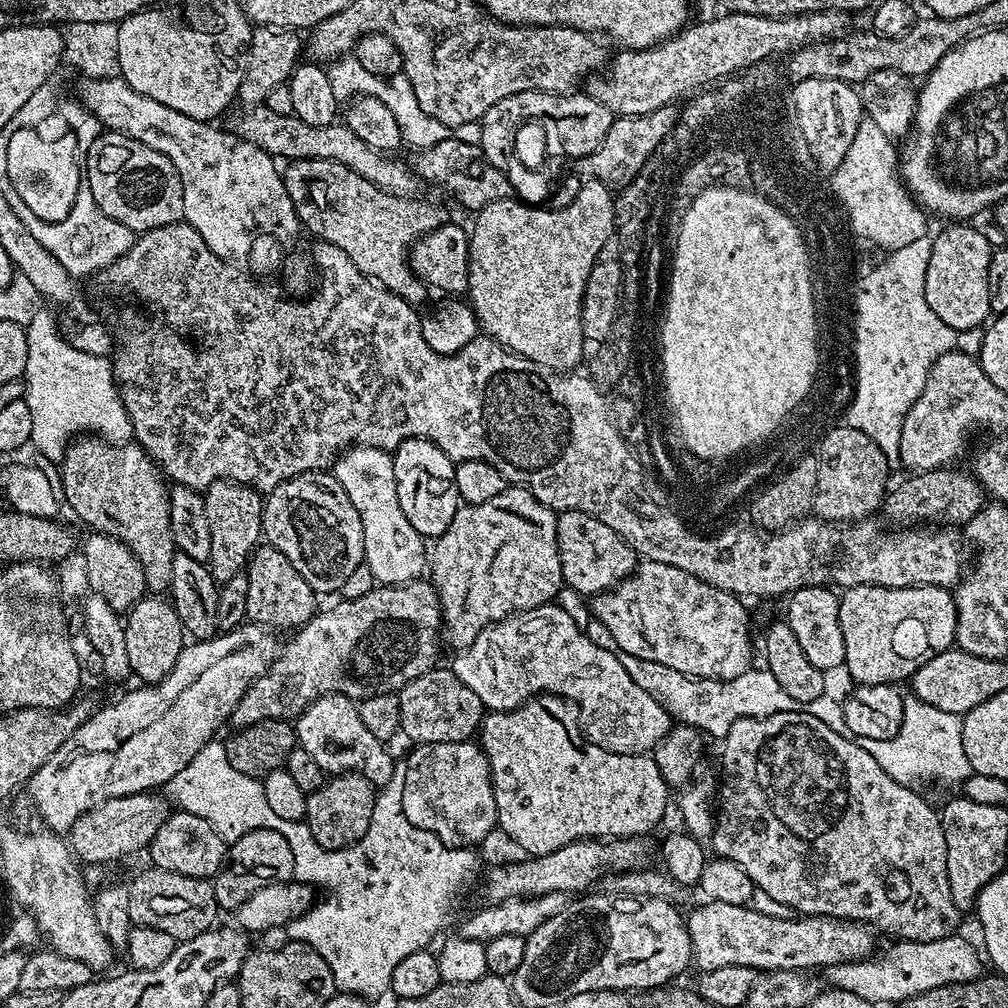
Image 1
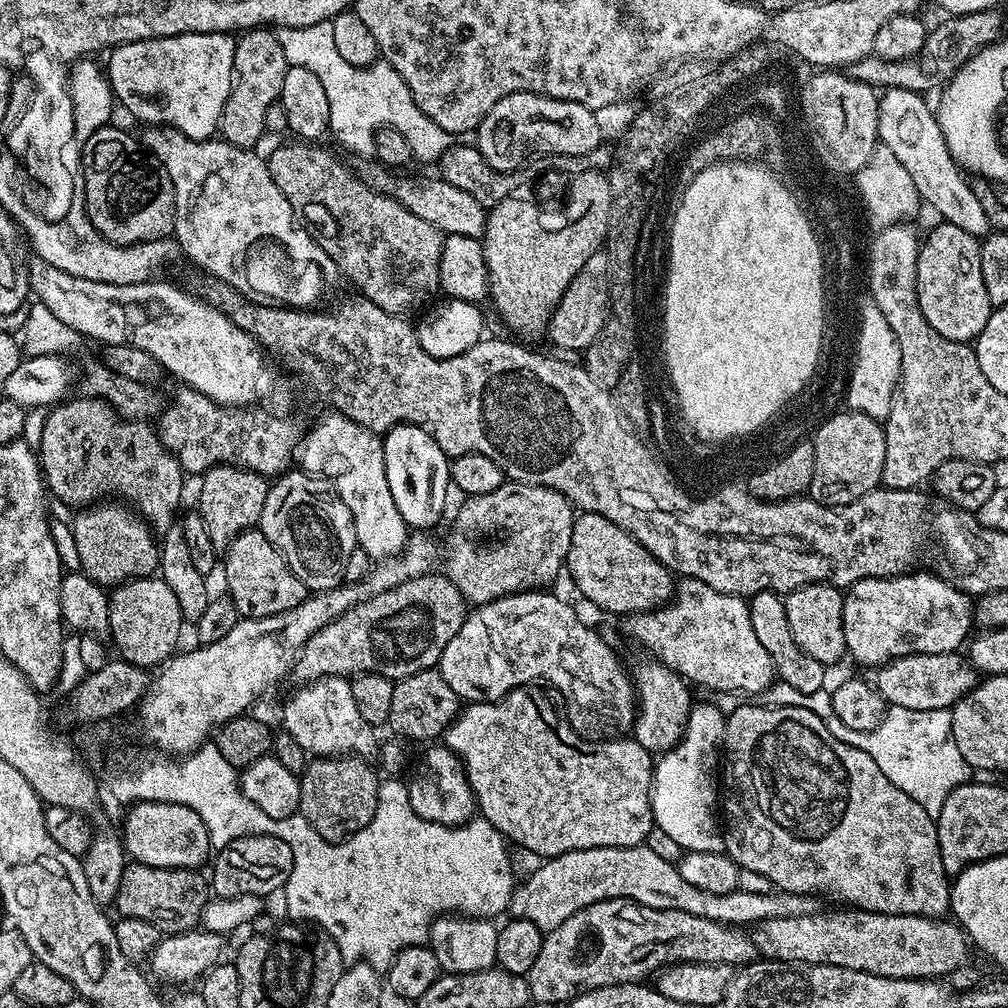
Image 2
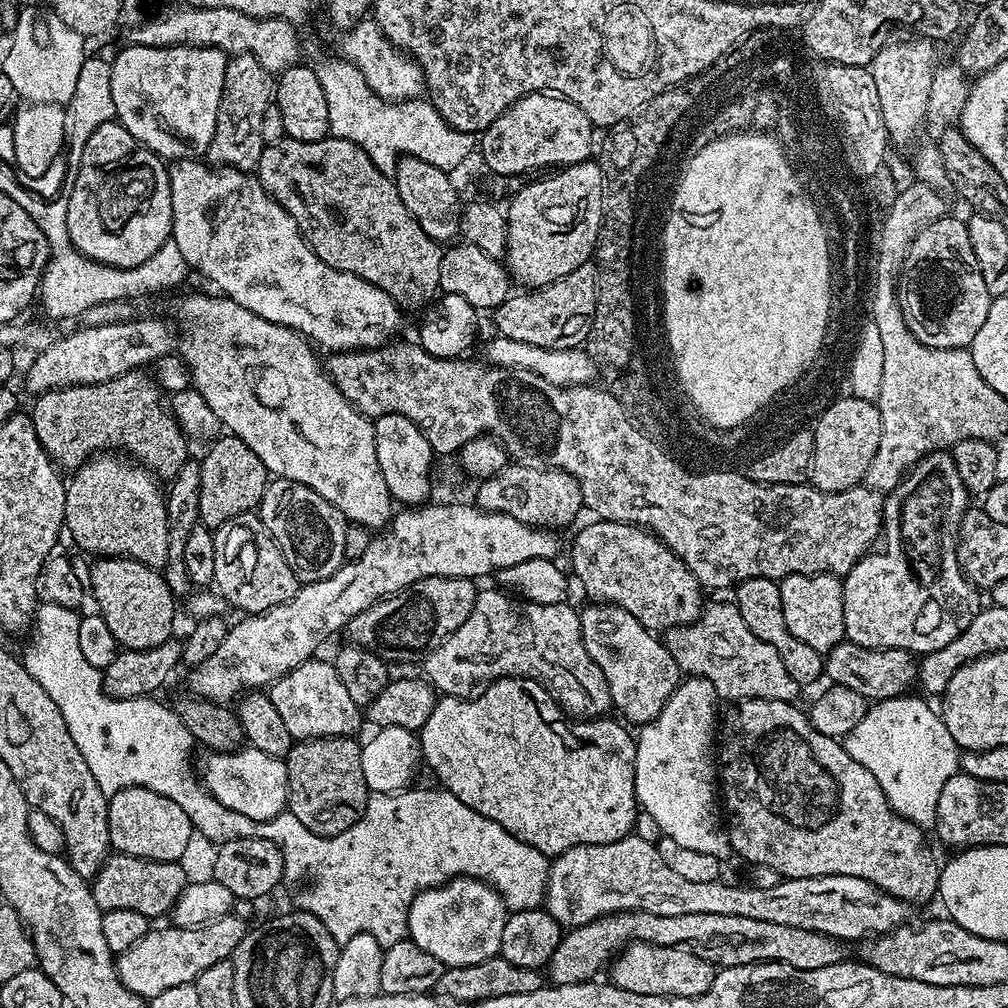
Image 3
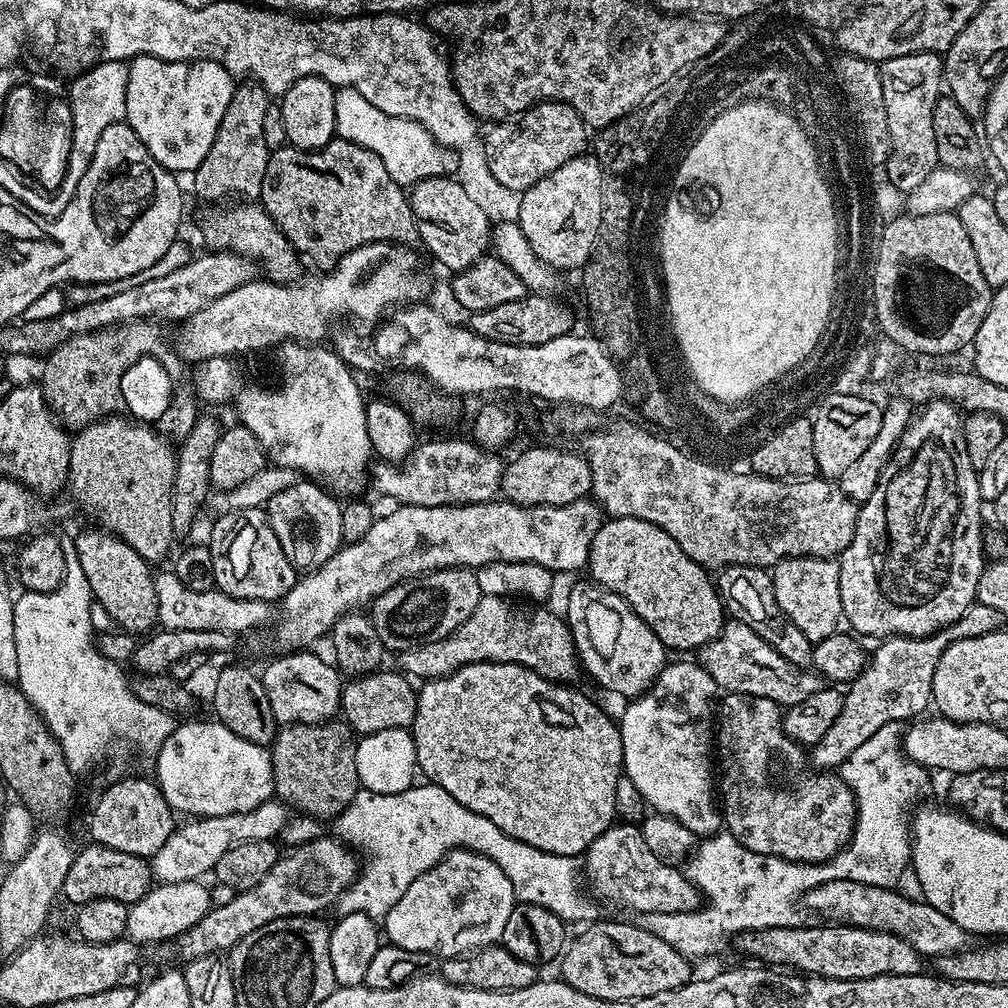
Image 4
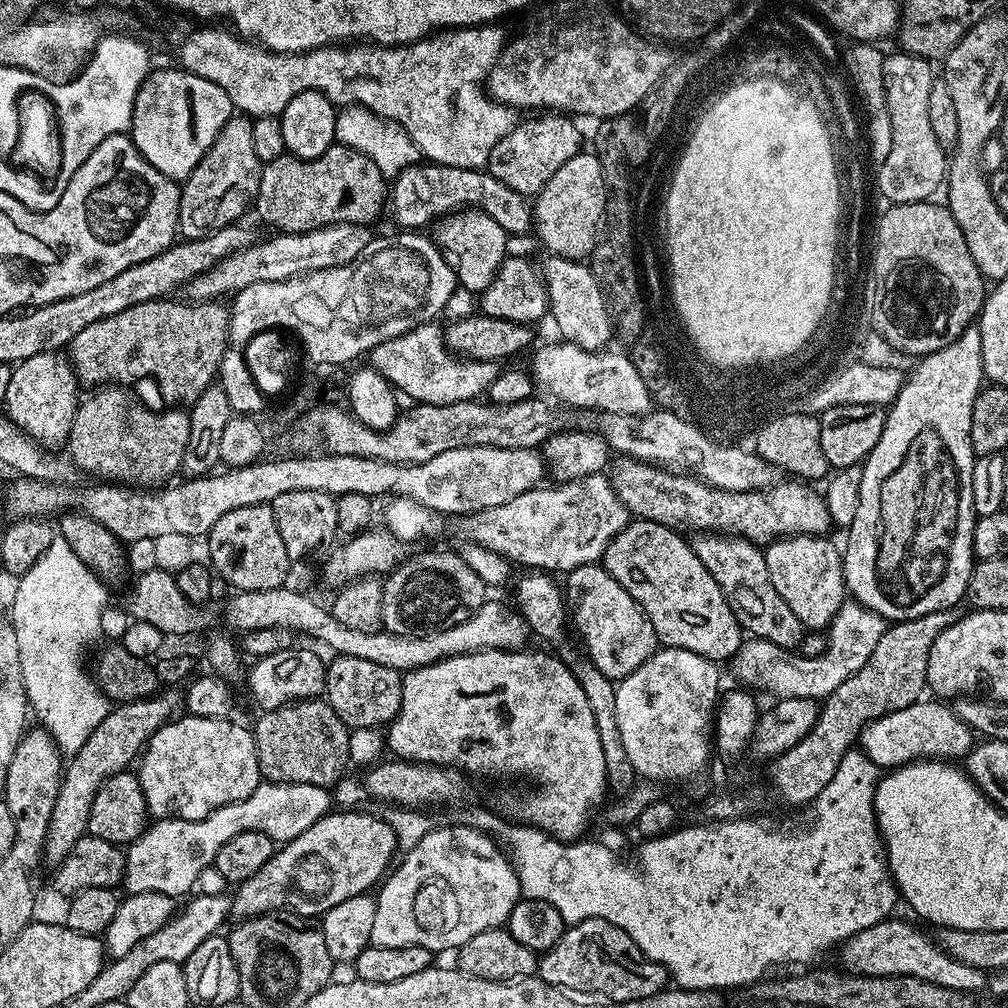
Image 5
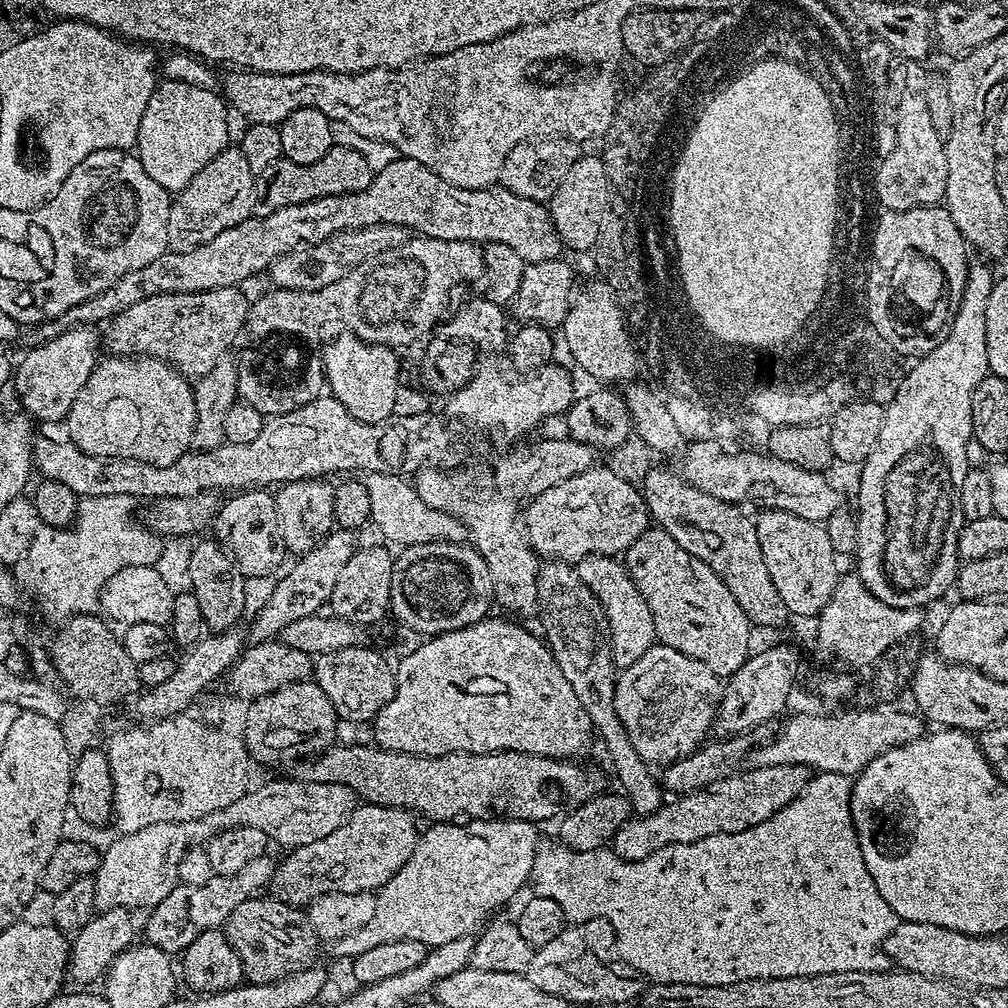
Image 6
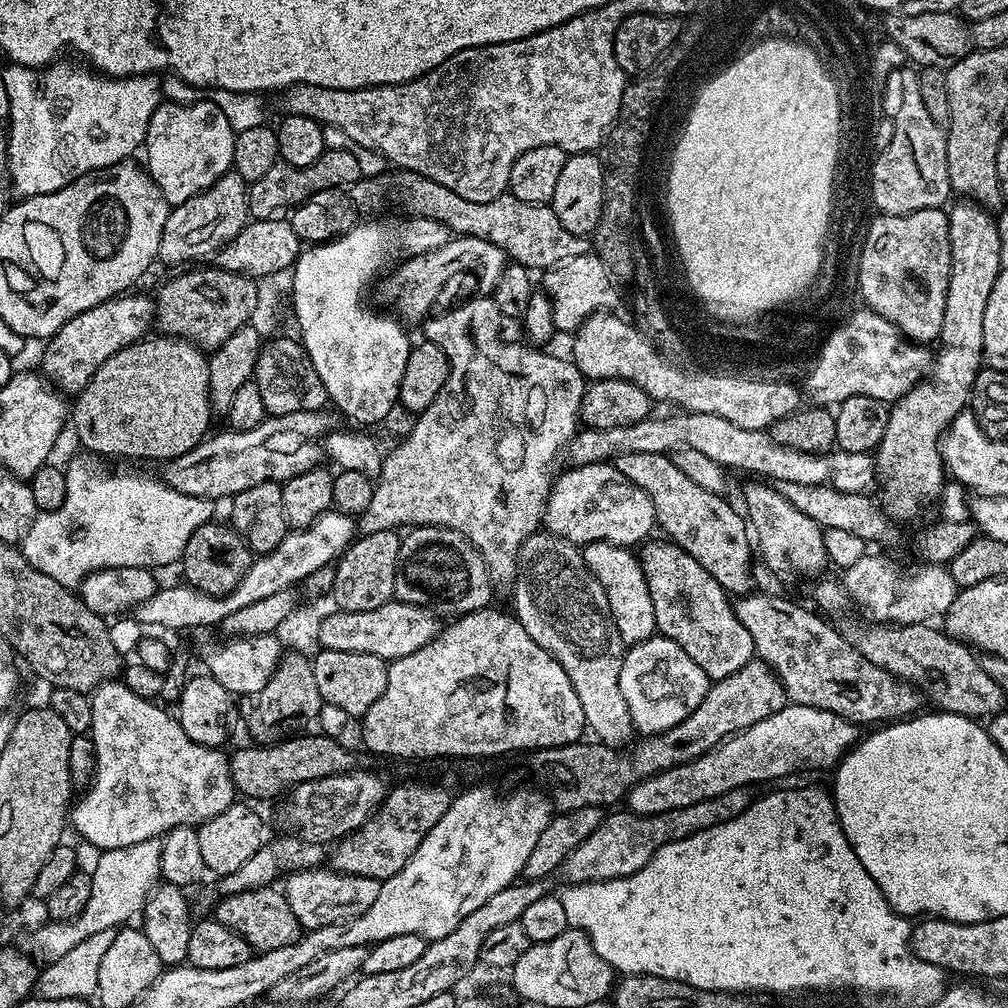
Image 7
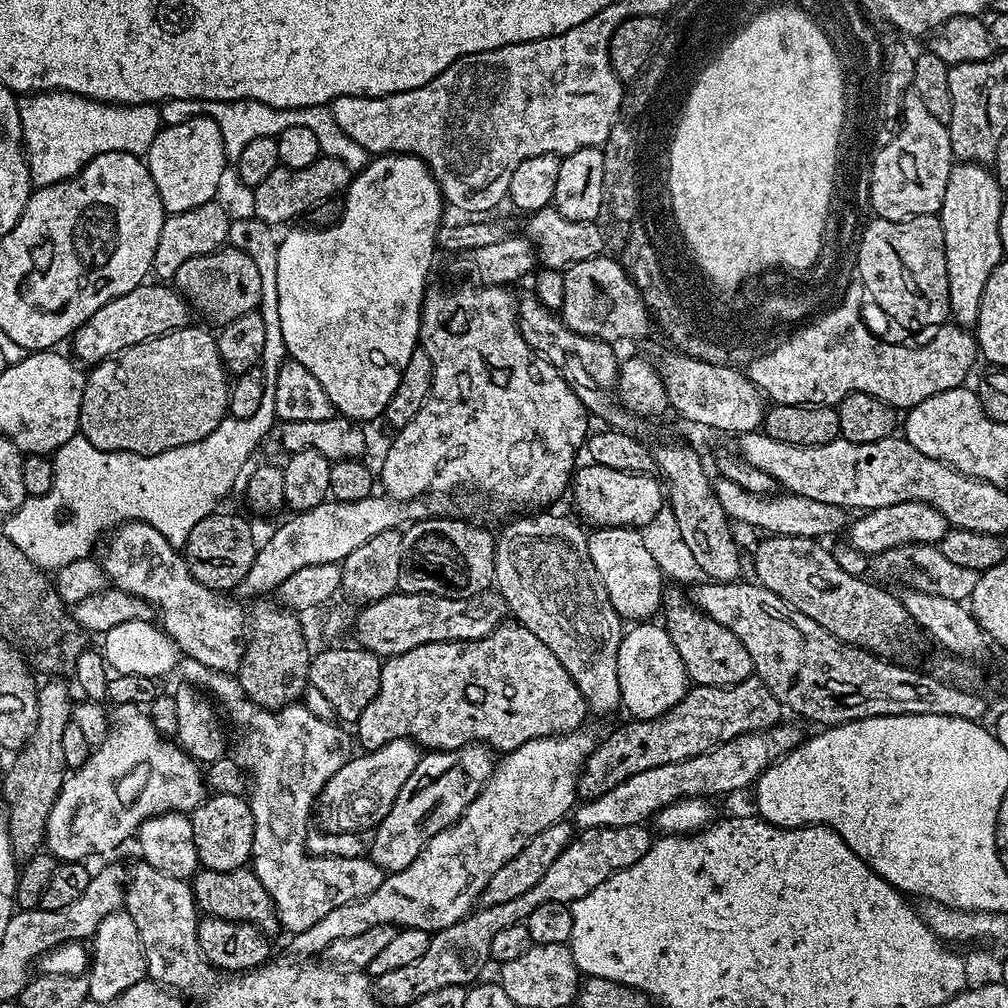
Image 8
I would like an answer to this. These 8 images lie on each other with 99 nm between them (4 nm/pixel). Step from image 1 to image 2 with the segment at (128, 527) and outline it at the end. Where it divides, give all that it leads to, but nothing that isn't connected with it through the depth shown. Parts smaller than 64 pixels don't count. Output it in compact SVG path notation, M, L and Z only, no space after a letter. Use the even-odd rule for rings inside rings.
M81 394L77 400L72 399L73 398L68 398L63 402L57 403L44 417L42 438L40 439L40 446L38 449L38 459L40 461L40 471L44 473L44 483L47 491L51 493L53 497L56 495L62 503L76 504L75 506L91 506L97 502L103 501L105 498L119 498L125 505L131 506L135 511L139 512L140 517L147 522L153 533L162 534L166 530L170 530L170 526L177 523L178 520L178 514L176 516L176 511L179 510L180 499L184 496L184 479L186 479L186 473L184 468L178 462L176 455L161 442L159 431L157 431L153 425L151 428L151 423L149 423L148 420L124 419L124 417L119 416L119 414L116 413L106 401L101 400L99 396Z

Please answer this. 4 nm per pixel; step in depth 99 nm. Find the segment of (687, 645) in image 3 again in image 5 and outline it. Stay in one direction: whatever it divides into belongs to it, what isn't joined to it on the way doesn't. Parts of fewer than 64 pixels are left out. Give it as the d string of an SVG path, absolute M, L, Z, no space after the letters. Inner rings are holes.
M845 602L827 629L827 644L820 656L789 655L787 651L770 642L748 638L741 643L735 656L732 657L730 667L733 674L744 683L741 685L749 689L761 688L764 692L773 692L773 697L781 700L810 698L820 702L831 692L838 690L838 686L842 686L846 678L858 674L858 670L862 670L862 666L870 662L870 654L874 654L874 646L878 646L878 638L882 638L885 627L884 619L866 606Z

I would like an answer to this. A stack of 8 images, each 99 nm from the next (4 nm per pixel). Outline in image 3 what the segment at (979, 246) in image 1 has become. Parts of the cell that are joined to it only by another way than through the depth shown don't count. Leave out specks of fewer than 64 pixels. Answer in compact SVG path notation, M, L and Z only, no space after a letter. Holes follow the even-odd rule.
M947 214L940 220L930 222L914 238L905 256L903 267L900 269L898 295L906 326L918 342L930 347L967 349L974 342L974 334L982 330L982 322L986 322L986 314L990 310L994 297L986 290L986 282L982 282L982 270L978 270L978 262L970 246L967 223L963 219L955 220L953 216ZM924 272L928 275L928 284L932 287L933 298L944 303L944 313L936 312L929 318L928 332L924 332Z

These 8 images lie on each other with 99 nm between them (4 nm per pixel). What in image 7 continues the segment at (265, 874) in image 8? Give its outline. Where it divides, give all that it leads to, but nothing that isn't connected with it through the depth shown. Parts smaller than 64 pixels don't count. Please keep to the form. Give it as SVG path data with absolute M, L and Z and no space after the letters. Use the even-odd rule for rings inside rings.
M321 866L306 868L303 872L287 873L282 884L282 891L290 902L290 910L294 910L294 918L298 918L301 929L311 930L331 924L341 924L366 914L366 910L370 910L374 898L378 898L380 885L381 881L374 878L333 872L331 867Z

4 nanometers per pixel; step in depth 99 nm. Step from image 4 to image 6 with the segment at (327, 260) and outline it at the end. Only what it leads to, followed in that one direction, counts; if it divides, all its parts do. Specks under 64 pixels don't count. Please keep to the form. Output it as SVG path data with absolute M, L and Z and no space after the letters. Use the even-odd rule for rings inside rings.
M333 146L329 152L322 154L318 162L299 164L293 160L281 158L274 166L266 166L256 176L256 197L252 203L252 211L258 216L269 216L274 210L282 210L286 206L304 204L307 200L317 200L323 196L341 196L347 192L361 192L370 186L374 173L366 166L366 158L358 154L358 150L337 148Z

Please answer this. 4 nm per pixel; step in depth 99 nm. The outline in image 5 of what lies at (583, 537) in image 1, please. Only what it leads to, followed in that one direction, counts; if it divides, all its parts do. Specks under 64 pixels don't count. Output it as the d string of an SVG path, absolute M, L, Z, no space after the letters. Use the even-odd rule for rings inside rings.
M633 519L606 546L602 557L604 569L638 602L638 606L650 618L656 631L657 641L666 648L681 648L690 650L708 660L717 662L731 661L742 643L742 629L734 618L728 600L724 597L724 589L714 582L710 570L702 566L698 554L694 554L691 543L683 540L681 533L674 528L668 528L653 520Z

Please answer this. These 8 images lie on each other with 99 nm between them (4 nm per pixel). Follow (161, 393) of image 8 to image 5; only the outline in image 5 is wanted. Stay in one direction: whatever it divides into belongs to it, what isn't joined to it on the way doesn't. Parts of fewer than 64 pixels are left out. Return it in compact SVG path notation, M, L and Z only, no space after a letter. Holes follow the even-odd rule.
M104 386L89 400L79 401L74 422L70 426L67 455L81 473L89 472L92 478L103 478L125 486L135 486L145 490L156 490L167 485L172 475L180 472L182 454L186 454L186 438L190 438L190 422L187 411L155 412L144 404L136 404L132 396L124 393L120 386Z

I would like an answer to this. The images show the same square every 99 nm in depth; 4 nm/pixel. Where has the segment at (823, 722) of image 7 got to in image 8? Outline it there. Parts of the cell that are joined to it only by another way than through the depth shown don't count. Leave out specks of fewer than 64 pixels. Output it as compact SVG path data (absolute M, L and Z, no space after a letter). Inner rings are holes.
M781 722L774 728L766 728L762 732L752 732L749 736L739 736L730 742L711 748L709 752L691 756L682 762L670 762L666 766L654 766L654 770L642 770L642 774L634 774L630 778L626 778L626 782L614 786L614 790L606 790L606 794L602 794L598 798L583 801L574 812L575 827L583 830L585 828L621 828L622 826L644 824L651 821L656 813L661 812L666 806L679 800L685 800L688 796L717 798L716 796L722 795L723 792L740 792L743 788L751 789L757 778L775 760L780 760L787 752L794 750L801 743L802 735L800 736L799 730L792 724Z

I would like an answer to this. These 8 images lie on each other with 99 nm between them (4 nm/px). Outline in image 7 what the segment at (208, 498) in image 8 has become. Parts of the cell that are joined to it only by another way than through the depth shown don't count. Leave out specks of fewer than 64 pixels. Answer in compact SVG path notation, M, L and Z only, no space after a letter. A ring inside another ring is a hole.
M95 459L92 460L76 460L72 465L67 465L64 468L66 486L64 487L62 506L58 506L58 510L50 510L49 512L37 511L34 522L22 541L22 551L30 562L30 566L34 566L34 570L38 570L42 574L50 574L50 578L54 578L54 582L58 582L62 586L75 589L89 574L103 568L147 568L149 570L157 570L166 564L177 563L184 555L186 542L190 542L190 534L194 534L194 530L198 530L198 526L207 524L213 519L213 501L203 500L190 494L182 494L168 484L165 484L163 479L157 477L155 480L152 476L139 476L136 472L107 472L102 465L95 464L95 462L100 462L97 462Z

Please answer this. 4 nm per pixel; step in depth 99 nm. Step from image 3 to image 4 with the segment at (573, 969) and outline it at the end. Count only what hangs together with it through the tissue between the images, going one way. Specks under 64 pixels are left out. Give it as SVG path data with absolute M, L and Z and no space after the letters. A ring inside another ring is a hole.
M824 922L821 928L767 928L757 932L742 932L735 937L737 944L748 956L753 956L753 961L763 962L768 966L779 966L784 970L795 970L800 974L834 978L835 980L857 980L858 978L878 978L879 976L919 976L925 971L925 957L920 955L910 942L898 938L898 934L890 934L873 928L856 928L853 924L843 922Z

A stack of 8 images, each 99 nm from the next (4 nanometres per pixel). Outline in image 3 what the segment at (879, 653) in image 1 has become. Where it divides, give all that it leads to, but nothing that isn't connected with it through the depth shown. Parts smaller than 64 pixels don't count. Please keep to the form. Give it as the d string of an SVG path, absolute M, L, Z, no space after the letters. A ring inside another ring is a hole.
M948 450L921 458L900 484L884 496L884 523L879 541L842 580L844 634L848 642L864 648L901 648L913 654L927 654L942 650L946 642L954 642L974 622L982 607L981 593L965 578L956 553L956 537L969 507L970 493L962 478L958 478L958 466Z

